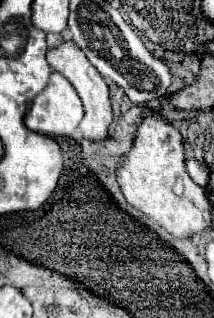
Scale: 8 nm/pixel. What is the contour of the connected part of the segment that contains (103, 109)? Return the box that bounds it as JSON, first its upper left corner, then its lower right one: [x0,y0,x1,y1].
[47,41,113,143]

